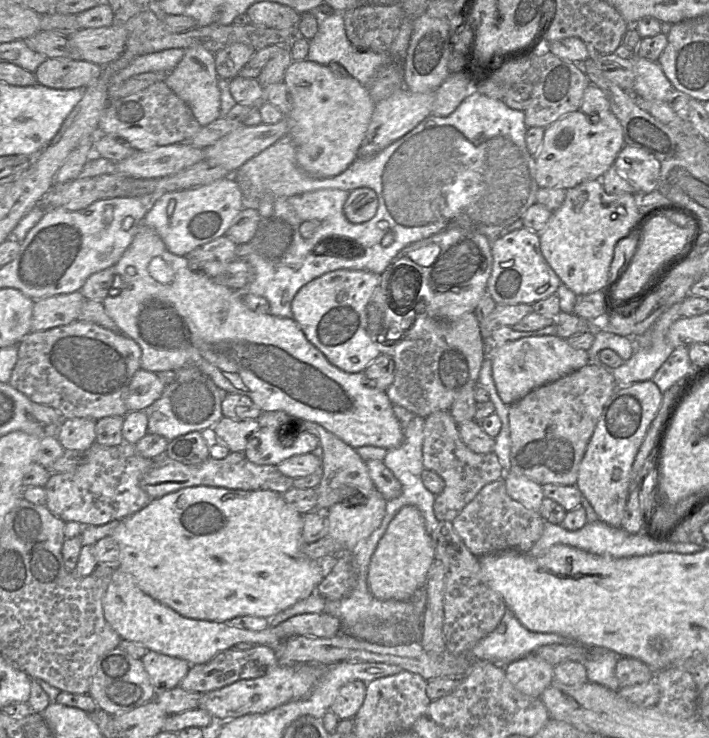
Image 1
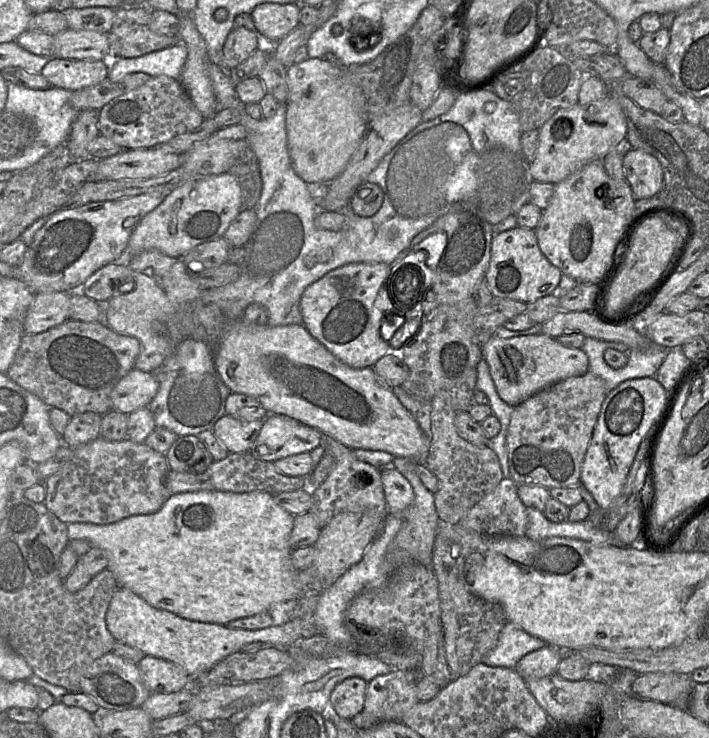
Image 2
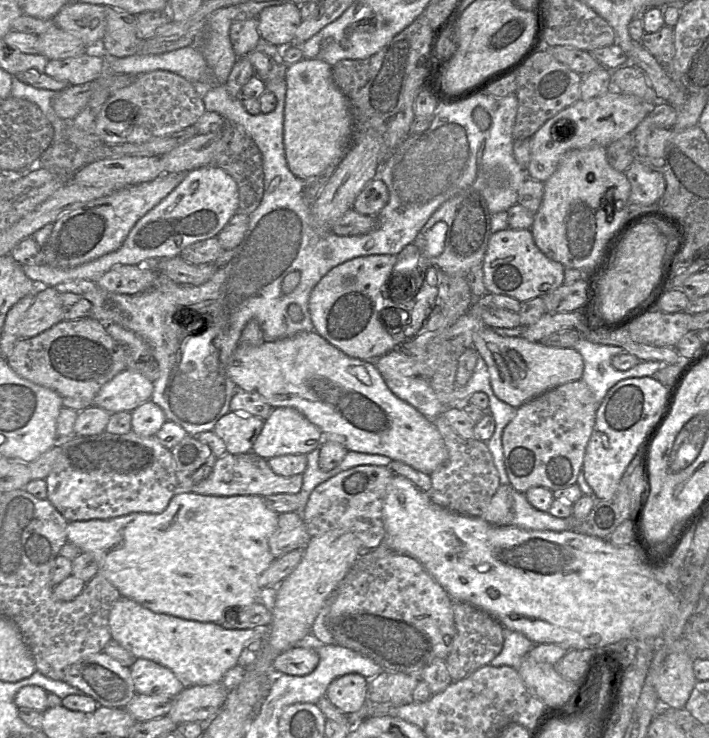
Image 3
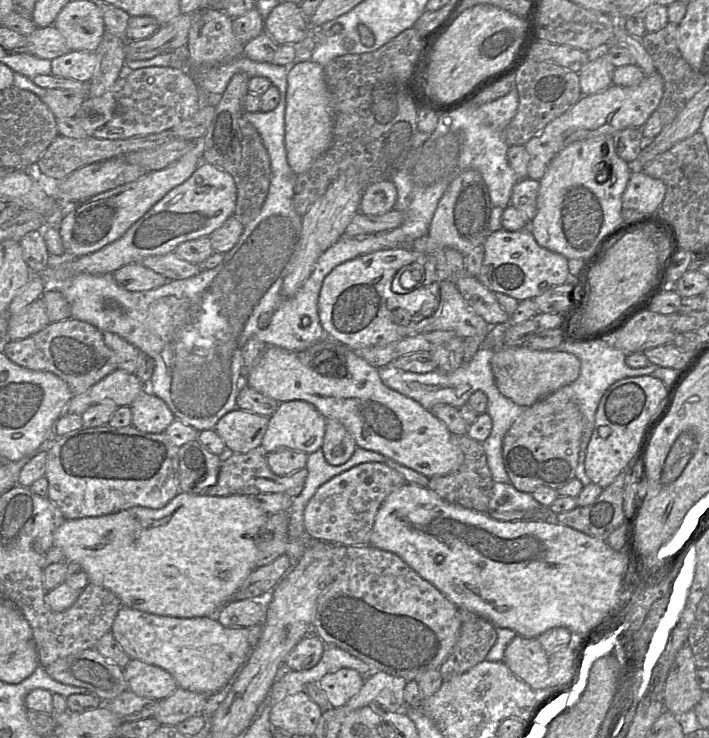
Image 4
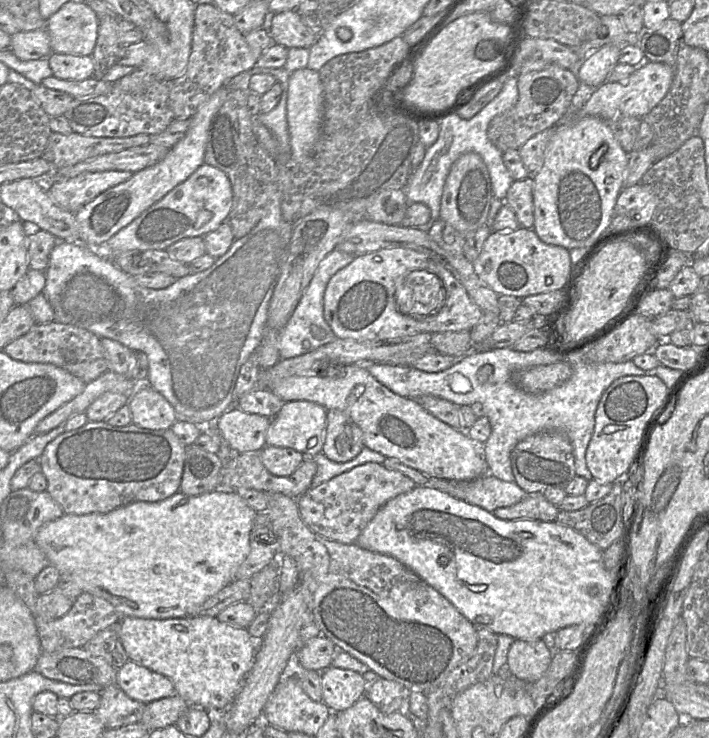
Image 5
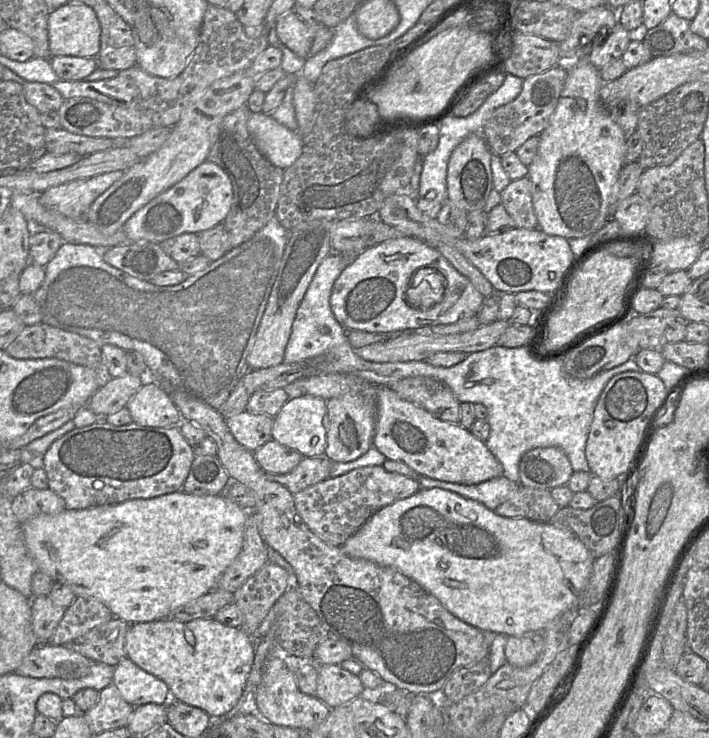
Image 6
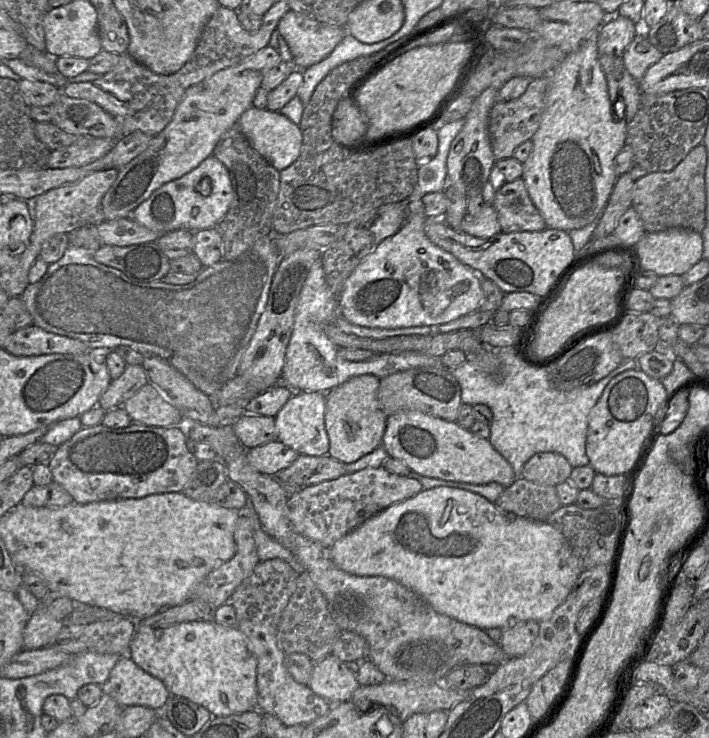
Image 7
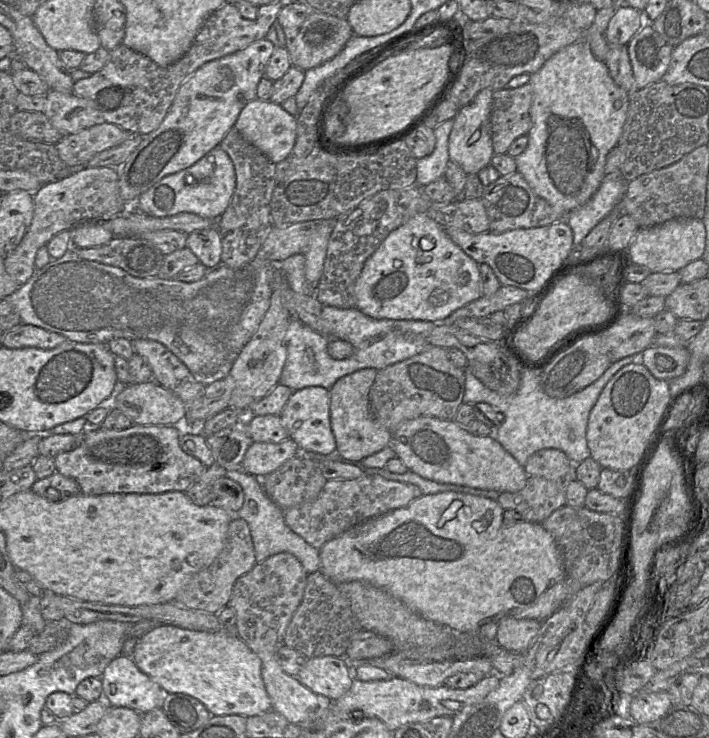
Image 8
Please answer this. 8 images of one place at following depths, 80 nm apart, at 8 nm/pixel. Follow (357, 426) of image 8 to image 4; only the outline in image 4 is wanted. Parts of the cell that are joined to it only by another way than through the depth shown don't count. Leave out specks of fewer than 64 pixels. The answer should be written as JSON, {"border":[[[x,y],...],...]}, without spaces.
{"border":[[[327,419],[320,449],[330,465],[339,466],[346,463],[357,448],[354,438],[341,422]]]}

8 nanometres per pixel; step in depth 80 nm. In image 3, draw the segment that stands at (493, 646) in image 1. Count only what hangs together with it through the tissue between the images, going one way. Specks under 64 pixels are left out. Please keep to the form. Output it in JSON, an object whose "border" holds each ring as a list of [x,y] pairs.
{"border":[[[505,628],[503,629],[503,637],[504,641],[501,652],[488,666],[508,666],[517,670],[522,660],[535,644],[523,634]]]}

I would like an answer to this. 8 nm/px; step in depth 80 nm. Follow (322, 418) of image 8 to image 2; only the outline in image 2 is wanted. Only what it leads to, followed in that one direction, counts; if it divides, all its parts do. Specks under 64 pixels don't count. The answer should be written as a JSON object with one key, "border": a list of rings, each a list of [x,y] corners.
{"border":[[[269,414],[249,452],[257,459],[274,462],[281,458],[310,452],[322,444],[317,429],[285,415]]]}

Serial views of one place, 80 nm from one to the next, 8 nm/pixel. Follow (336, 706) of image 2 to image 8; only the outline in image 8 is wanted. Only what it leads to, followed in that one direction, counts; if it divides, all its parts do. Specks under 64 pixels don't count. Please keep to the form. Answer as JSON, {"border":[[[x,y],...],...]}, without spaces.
{"border":[[[336,656],[307,659],[296,678],[314,693],[331,701],[343,697],[354,681],[348,672],[348,660]]]}

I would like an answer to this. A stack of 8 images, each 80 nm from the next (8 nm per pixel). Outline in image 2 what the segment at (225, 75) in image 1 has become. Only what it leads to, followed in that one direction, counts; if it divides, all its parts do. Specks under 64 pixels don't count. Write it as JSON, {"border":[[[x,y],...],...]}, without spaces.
{"border":[[[234,27],[223,46],[222,67],[229,72],[263,45],[259,34],[246,27]]]}

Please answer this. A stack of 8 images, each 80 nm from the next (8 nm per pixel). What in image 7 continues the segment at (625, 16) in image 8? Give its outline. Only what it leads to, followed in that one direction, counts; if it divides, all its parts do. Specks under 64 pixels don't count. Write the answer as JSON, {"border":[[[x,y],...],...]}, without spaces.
{"border":[[[619,15],[615,20],[601,26],[598,52],[622,57],[635,36],[635,23],[629,18]]]}

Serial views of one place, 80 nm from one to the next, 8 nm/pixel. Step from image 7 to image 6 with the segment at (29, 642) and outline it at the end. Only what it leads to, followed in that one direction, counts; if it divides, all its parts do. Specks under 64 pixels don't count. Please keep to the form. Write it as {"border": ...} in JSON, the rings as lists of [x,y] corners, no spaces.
{"border":[[[36,596],[32,599],[31,611],[32,628],[38,645],[48,644],[66,609],[55,606],[48,596]]]}

